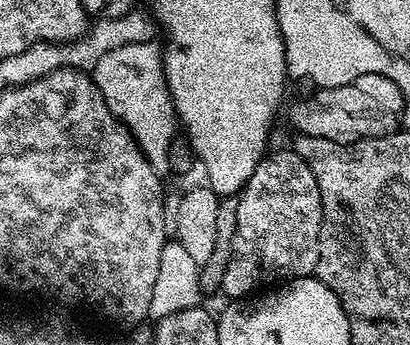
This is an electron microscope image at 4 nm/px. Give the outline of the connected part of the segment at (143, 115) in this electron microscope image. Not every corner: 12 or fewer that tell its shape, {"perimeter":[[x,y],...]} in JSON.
{"perimeter":[[157,42],[119,46],[91,69],[147,162],[169,172],[178,135]]}

